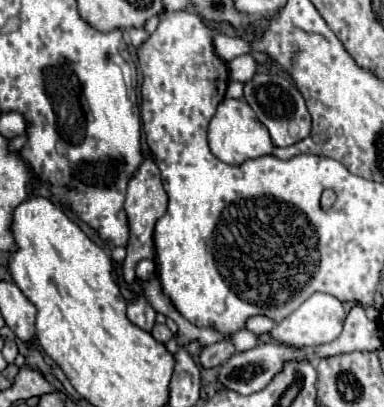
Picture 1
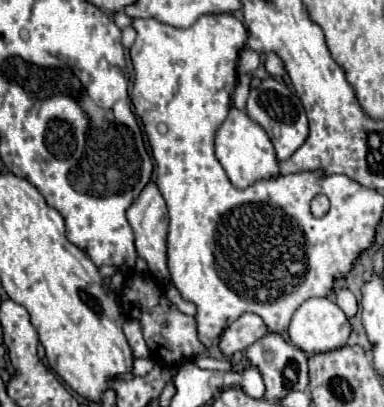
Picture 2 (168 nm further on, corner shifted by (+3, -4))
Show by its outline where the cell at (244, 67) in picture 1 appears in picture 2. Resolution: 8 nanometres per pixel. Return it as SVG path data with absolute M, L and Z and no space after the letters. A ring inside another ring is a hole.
M246 48L246 50L242 50L240 60L238 60L238 72L240 72L240 74L252 74L252 72L258 68L258 64L260 64L258 52Z

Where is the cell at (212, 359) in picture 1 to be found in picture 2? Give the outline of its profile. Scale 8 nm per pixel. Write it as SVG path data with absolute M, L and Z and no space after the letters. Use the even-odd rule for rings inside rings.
M244 314L224 330L220 340L220 350L226 356L232 356L238 350L246 350L252 342L262 338L266 332L268 328L264 328L264 320L260 316Z

